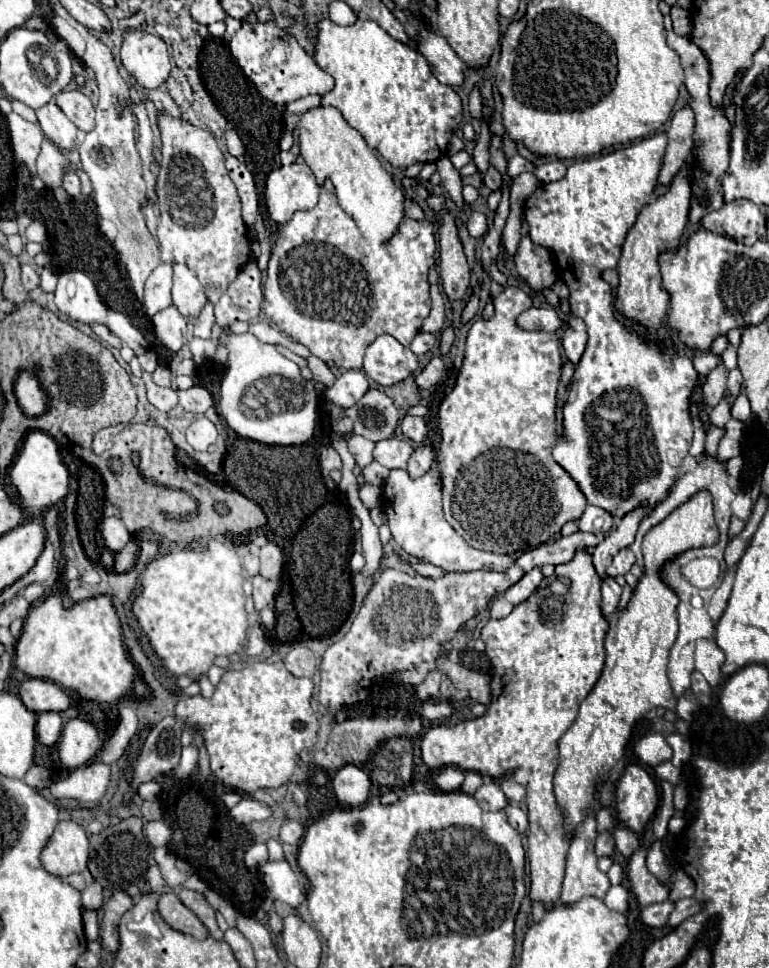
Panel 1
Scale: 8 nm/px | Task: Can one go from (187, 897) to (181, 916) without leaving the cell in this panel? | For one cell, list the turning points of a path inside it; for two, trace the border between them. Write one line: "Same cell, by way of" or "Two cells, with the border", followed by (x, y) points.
Two cells, with the border (177, 893), (181, 903), (199, 918), (204, 928), (208, 929), (210, 936)

